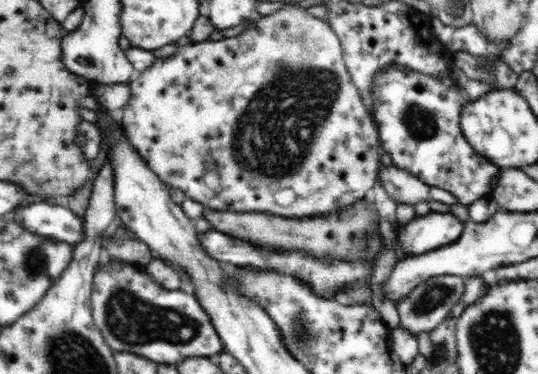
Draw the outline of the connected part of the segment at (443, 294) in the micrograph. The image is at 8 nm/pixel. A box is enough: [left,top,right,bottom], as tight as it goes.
[396,275,466,334]

